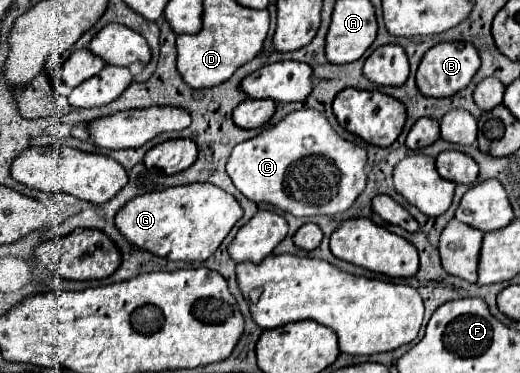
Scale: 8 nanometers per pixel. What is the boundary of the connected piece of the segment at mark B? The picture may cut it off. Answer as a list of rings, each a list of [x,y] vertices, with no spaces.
[[[441,42],[431,50],[427,50],[427,54],[423,56],[417,70],[417,88],[421,90],[423,96],[431,96],[431,98],[453,96],[471,82],[479,66],[481,66],[481,58],[471,42]]]

